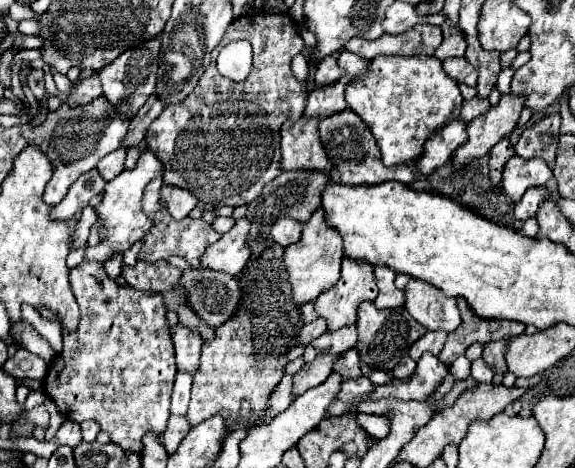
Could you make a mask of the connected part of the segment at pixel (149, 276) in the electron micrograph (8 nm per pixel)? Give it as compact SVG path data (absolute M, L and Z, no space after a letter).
M138 262L136 266L122 266L122 276L130 286L136 286L144 294L162 294L162 300L170 312L178 314L182 326L190 330L198 330L202 340L214 338L214 328L206 326L186 300L186 292L182 290L180 278L182 272L168 262Z

